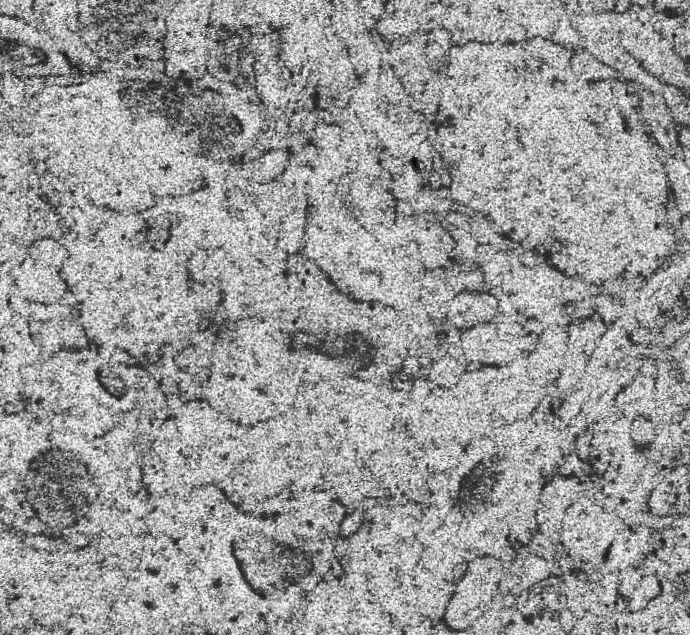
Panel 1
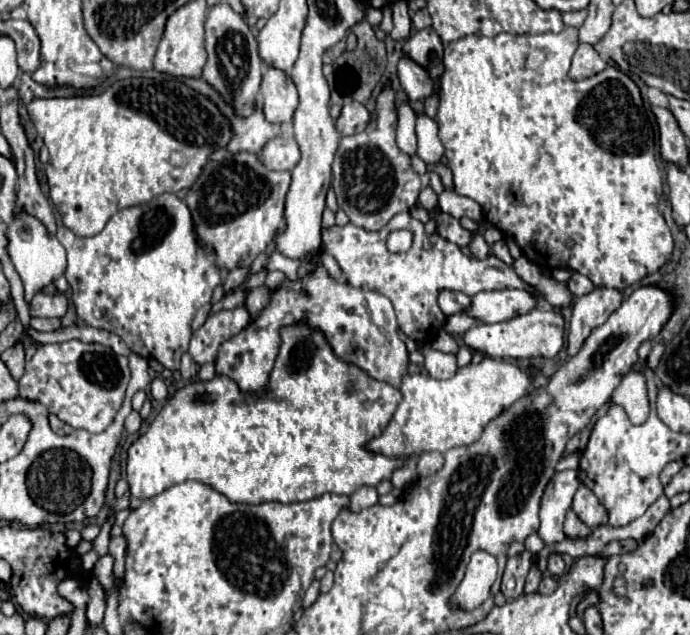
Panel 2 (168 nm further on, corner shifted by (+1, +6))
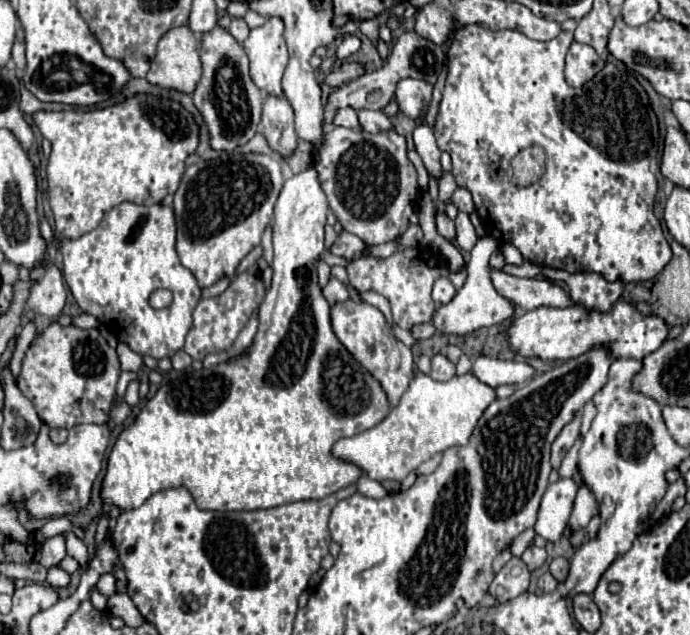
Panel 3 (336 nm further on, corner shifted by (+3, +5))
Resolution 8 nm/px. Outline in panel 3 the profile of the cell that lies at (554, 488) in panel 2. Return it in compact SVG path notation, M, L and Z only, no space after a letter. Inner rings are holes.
M560 478L558 482L548 486L534 524L536 534L540 534L548 542L556 542L562 536L574 506L576 490L578 486L572 478Z

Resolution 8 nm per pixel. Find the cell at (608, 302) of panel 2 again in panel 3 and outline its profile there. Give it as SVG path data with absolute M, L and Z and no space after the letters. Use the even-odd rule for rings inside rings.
M543 266L541 274L551 281L566 282L574 304L580 304L584 308L596 308L602 312L608 310L622 296L622 288L624 288L622 280L608 282L606 278L602 278L600 274L594 274L594 272L572 274L565 270Z

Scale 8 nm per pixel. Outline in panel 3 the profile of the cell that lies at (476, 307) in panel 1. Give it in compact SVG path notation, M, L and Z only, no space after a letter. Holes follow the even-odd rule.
M438 278L434 282L434 288L432 288L432 298L436 304L446 304L454 298L456 294L456 288L452 286L452 282L448 278Z

